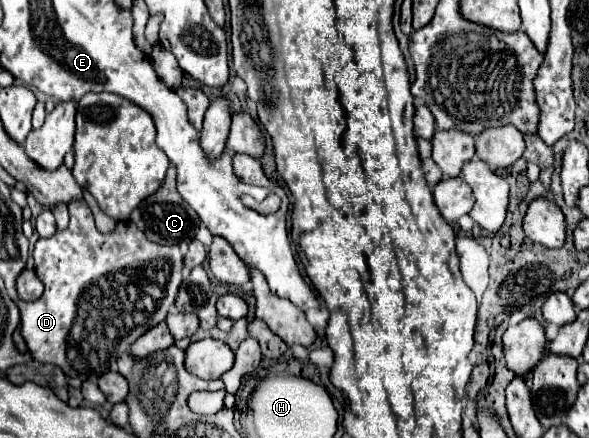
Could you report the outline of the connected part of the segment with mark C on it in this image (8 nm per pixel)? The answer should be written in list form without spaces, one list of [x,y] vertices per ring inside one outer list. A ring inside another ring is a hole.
[[[169,166],[167,176],[163,186],[151,194],[149,198],[145,198],[131,214],[131,220],[139,226],[139,230],[143,230],[143,234],[151,240],[151,242],[159,242],[159,244],[179,244],[183,250],[187,248],[187,244],[195,238],[195,232],[199,228],[199,216],[195,214],[195,210],[183,202],[181,194],[175,188],[175,166]]]

